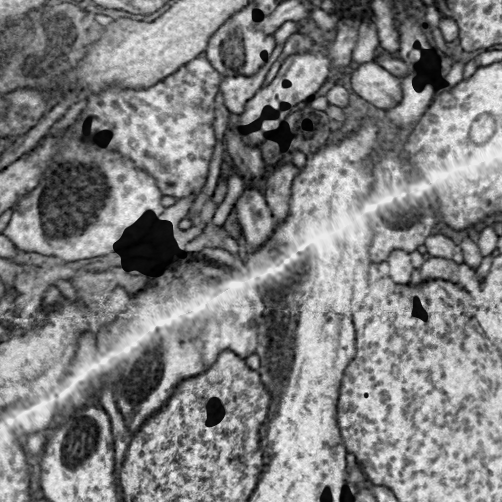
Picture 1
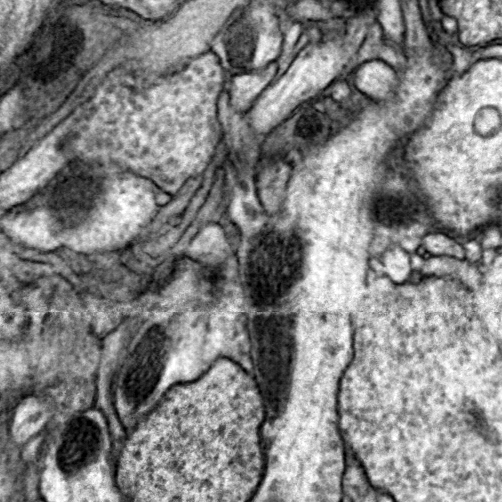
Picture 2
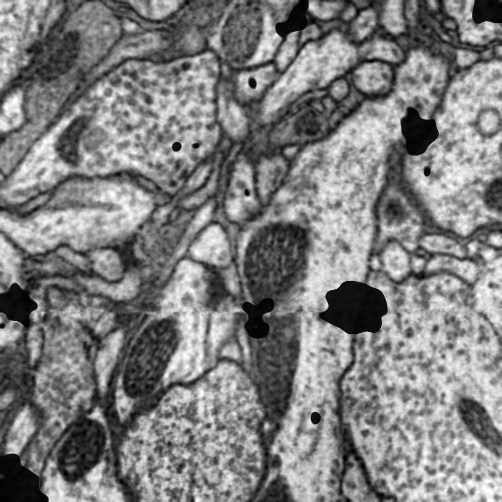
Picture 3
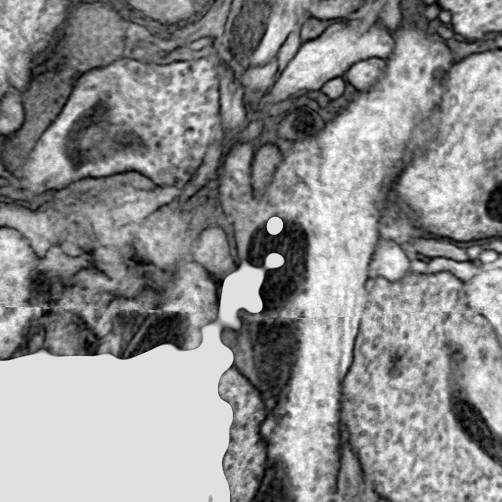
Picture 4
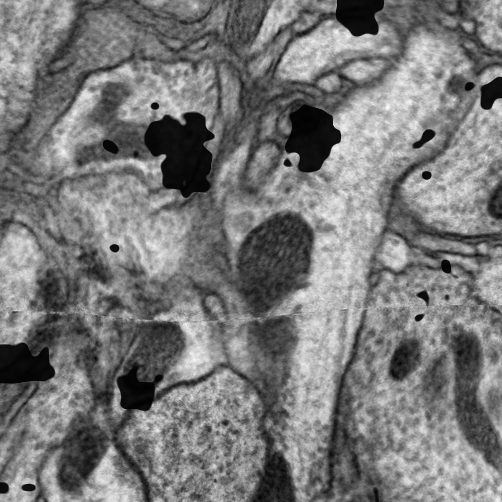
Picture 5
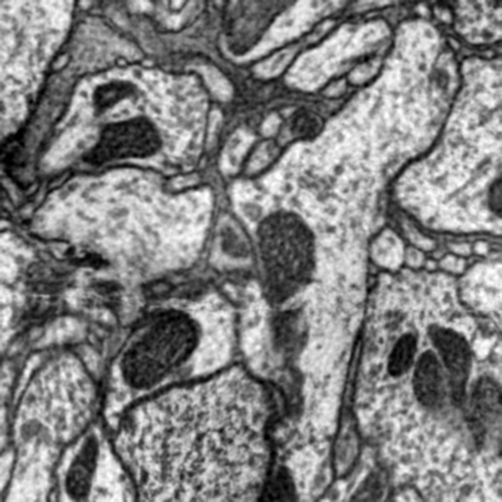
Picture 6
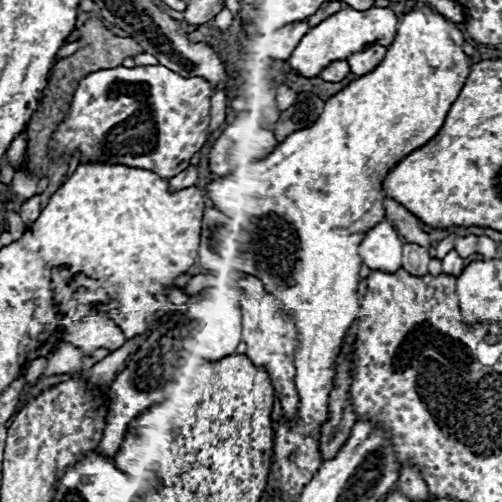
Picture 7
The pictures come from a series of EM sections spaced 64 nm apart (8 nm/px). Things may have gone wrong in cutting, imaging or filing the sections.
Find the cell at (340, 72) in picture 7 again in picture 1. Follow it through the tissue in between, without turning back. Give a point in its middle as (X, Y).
(339, 96)

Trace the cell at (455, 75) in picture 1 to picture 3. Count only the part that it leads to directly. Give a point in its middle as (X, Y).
(465, 59)

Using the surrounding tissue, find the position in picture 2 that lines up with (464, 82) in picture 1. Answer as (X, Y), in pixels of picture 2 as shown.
(466, 76)

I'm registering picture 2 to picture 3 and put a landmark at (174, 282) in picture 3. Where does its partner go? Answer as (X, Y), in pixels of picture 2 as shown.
(174, 282)

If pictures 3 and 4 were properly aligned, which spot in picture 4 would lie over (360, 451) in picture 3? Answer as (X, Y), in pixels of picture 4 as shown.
(357, 451)

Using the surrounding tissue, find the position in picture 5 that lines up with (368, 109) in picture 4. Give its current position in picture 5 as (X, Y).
(372, 108)

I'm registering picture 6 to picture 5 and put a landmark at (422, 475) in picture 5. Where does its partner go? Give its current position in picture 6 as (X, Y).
(416, 461)

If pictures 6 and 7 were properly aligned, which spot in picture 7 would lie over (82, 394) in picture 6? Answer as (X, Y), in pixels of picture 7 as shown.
(81, 415)

